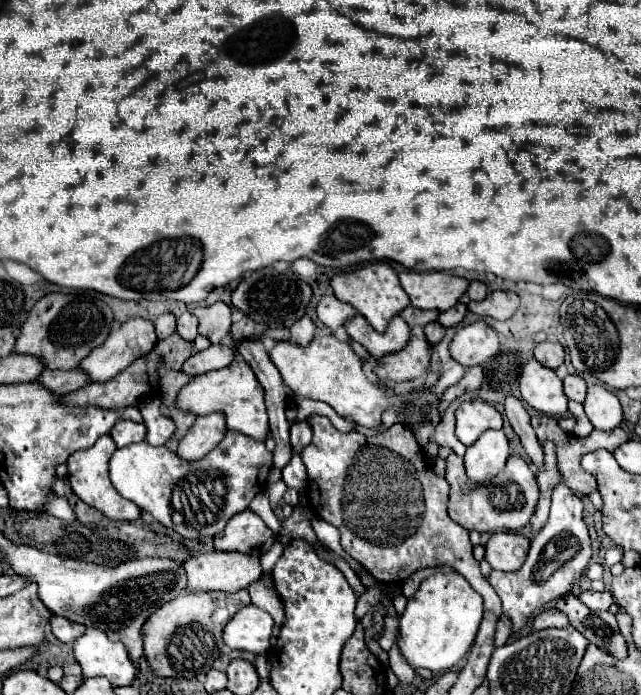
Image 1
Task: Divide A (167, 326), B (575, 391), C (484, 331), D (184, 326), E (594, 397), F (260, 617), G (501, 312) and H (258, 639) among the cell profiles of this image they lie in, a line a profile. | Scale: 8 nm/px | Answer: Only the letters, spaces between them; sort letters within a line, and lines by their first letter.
A
B
C
D
E
F H
G

